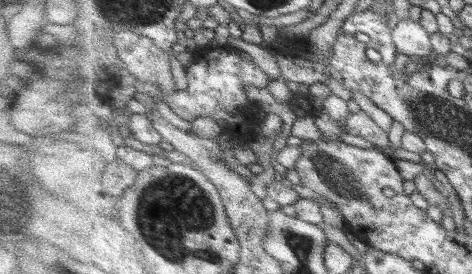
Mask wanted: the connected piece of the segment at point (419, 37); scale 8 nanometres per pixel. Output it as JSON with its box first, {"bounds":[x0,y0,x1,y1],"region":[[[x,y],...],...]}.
{"bounds":[393,19,432,57],"region":[[[403,19],[393,29],[393,38],[398,52],[408,56],[427,57],[432,54],[432,34],[424,25],[412,19]]]}

